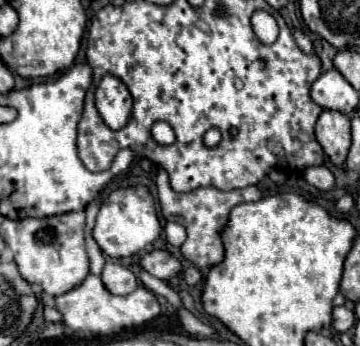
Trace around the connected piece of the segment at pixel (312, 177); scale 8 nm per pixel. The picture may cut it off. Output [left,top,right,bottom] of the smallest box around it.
[304,166,336,190]

